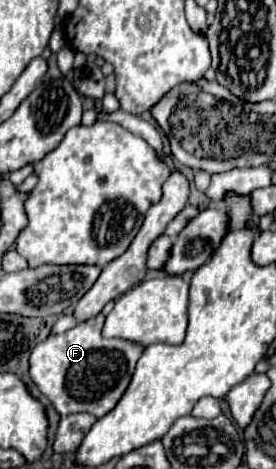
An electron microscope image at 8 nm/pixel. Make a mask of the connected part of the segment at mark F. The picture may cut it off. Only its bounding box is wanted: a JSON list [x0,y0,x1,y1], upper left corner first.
[30,313,144,417]

